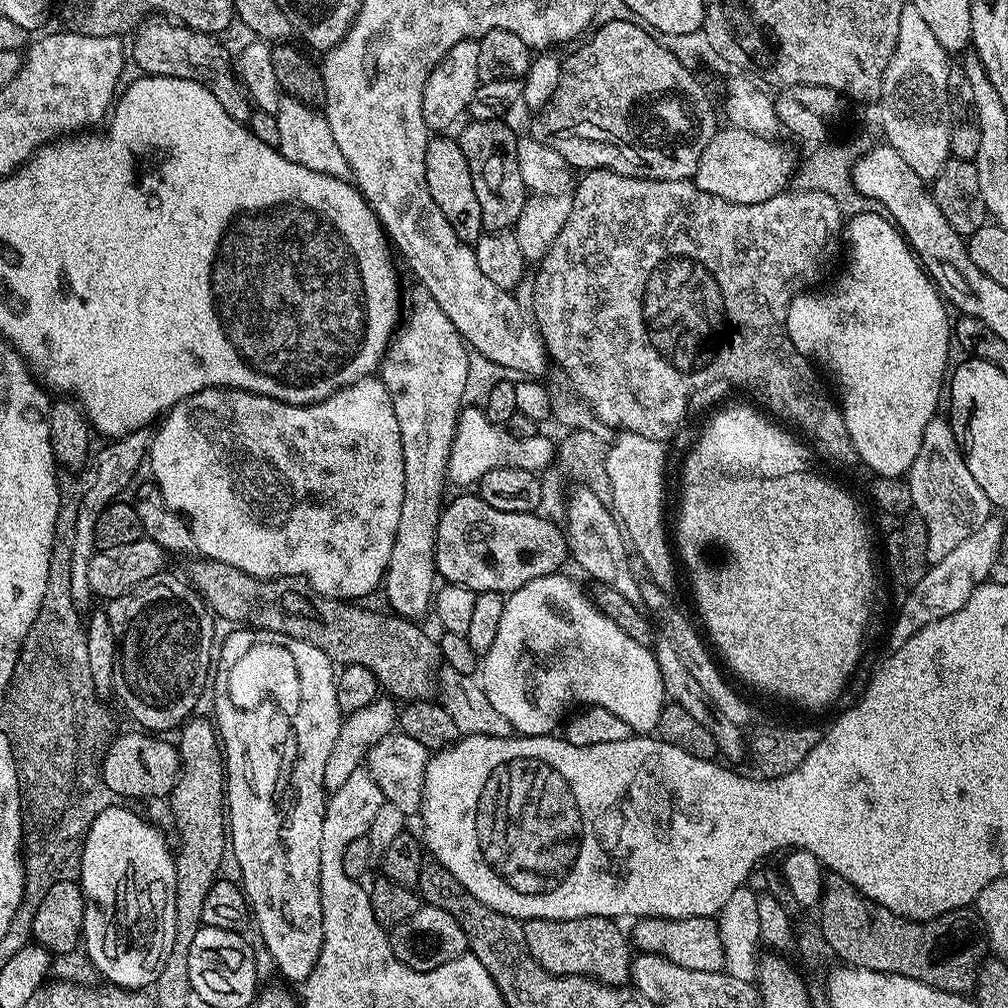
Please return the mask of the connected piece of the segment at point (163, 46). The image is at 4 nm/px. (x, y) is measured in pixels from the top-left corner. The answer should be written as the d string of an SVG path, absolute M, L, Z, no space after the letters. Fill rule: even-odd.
M148 18L135 29L136 41L130 44L130 56L136 59L141 73L150 76L173 76L196 80L204 84L222 102L222 110L230 118L248 122L254 111L253 105L246 99L242 85L234 71L233 61L228 60L228 52L220 48L215 35L199 32L168 18ZM145 23L145 24L144 24ZM144 24L144 25L143 25Z

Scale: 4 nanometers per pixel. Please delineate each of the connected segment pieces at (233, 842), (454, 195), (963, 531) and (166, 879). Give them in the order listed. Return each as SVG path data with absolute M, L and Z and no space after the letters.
M247 626L237 627L232 630L232 633L224 640L224 645L219 645L218 659L214 664L214 679L211 681L210 688L214 692L214 723L222 745L224 754L224 767L226 769L226 823L230 833L230 856L236 859L236 864L240 867L240 876L238 875L239 883L242 885L244 895L248 897L248 907L250 909L251 919L254 921L254 928L260 931L260 936L264 939L264 948L268 951L270 959L276 963L276 968L288 980L296 980L302 982L310 974L310 970L314 970L314 966L318 960L318 954L322 948L322 898L320 897L320 863L322 862L322 818L324 817L324 806L326 803L326 789L324 779L326 778L326 762L330 758L330 750L334 750L334 738L338 738L338 730L340 729L340 721L342 713L338 706L338 672L334 667L334 661L326 654L322 654L322 650L318 650L318 646L310 646L310 642L302 642L298 638L290 638L286 634L278 634L271 632L265 628L249 628Z
M436 134L429 139L426 146L426 186L430 190L430 198L438 202L438 210L446 214L446 222L454 226L454 234L462 242L475 245L476 241L485 231L482 222L482 206L478 206L478 197L474 195L474 178L470 178L470 166L466 166L466 154L462 154L462 146L459 139L448 137L448 134Z
M937 414L930 422L926 422L926 434L922 434L922 446L918 446L918 454L906 473L906 479L910 486L913 509L918 514L922 514L926 522L929 561L935 562L946 558L946 554L950 554L954 546L959 546L963 540L970 538L970 534L974 534L974 530L978 530L978 526L982 526L982 522L986 522L993 515L994 505L988 501L986 494L982 494L982 486L974 482L974 474L970 474L967 455L957 440L951 423L943 415Z
M113 806L102 810L94 818L94 822L88 828L88 833L84 835L84 846L79 849L80 867L78 869L78 881L80 888L84 892L85 912L84 927L82 935L82 948L88 951L88 956L92 959L92 964L109 980L109 985L120 990L144 990L155 985L158 974L162 970L162 962L166 962L166 954L170 954L170 946L174 942L174 890L176 889L176 862L173 849L168 848L164 841L164 836L152 824L147 824L136 812L131 812L128 808Z

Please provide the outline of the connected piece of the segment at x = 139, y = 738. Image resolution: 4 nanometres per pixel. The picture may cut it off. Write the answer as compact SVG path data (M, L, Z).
M135 730L136 732L126 732L122 735L120 733L113 737L111 742L109 743L107 751L104 753L104 757L101 760L101 772L103 774L103 781L106 782L106 786L110 791L112 791L115 797L120 798L120 796L124 798L162 798L169 797L173 790L173 786L176 784L176 780L180 773L180 755L179 749L172 743L172 745L166 741L168 739L142 731Z

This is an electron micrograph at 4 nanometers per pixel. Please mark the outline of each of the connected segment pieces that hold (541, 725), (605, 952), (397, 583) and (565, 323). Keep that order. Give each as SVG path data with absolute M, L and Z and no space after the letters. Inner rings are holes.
M552 572L549 576L533 576L530 582L526 582L526 586L507 593L502 610L502 623L498 626L498 635L494 638L494 646L490 646L490 650L482 658L482 676L484 672L482 687L486 698L490 698L494 710L498 710L498 714L502 714L502 718L506 718L506 722L510 722L513 733L521 736L547 736L555 733L561 727L565 717L577 706L605 708L610 710L610 714L618 714L618 718L622 718L622 722L626 722L626 726L630 726L633 733L655 733L656 723L666 703L664 683L662 682L662 674L658 670L655 651L651 647L634 642L634 638L630 638L630 634L623 632L618 626L614 626L614 622L610 622L610 618L606 618L606 614L602 614L602 610L598 610L592 603L589 593L585 589L583 592L570 577L564 575L560 572Z
M587 916L573 920L534 918L523 921L526 950L555 976L590 976L601 984L624 986L632 974L633 949L629 937L611 916ZM629 948L629 949L628 949ZM632 951L632 952L631 952Z
M416 290L412 296L412 313L397 327L392 343L380 362L378 378L390 394L394 406L394 418L398 422L402 442L402 466L404 467L404 493L402 514L398 514L398 530L394 538L394 550L390 550L388 570L384 573L382 592L388 595L387 607L405 620L416 620L434 604L434 593L438 588L436 571L436 535L440 513L446 503L444 480L450 476L450 450L454 442L456 424L465 407L463 391L466 385L467 358L469 348L464 339L454 330L454 322L442 314L438 302L423 290Z
M608 166L585 171L583 176L584 181L581 184L579 181L574 190L570 218L566 226L562 226L558 238L554 238L548 253L538 262L537 268L540 269L536 272L536 285L532 288L531 315L534 323L540 330L540 337L544 339L555 367L557 364L568 375L573 388L571 391L576 396L580 395L592 407L593 414L602 423L609 424L615 430L668 442L689 419L688 408L704 408L707 404L722 399L724 388L741 388L756 396L757 405L765 404L760 406L767 409L781 425L797 433L804 432L806 444L808 439L809 446L822 459L829 460L832 464L855 465L858 457L854 442L850 442L850 430L846 430L839 403L834 399L833 393L831 396L824 389L824 384L820 381L821 373L814 367L813 361L797 350L786 330L786 314L790 310L792 299L801 292L815 289L823 281L820 279L831 270L832 263L836 260L836 251L839 248L841 251L842 214L838 210L838 202L834 202L834 198L830 198L830 194L822 190L785 190L766 202L735 204L702 190L691 179L650 180L643 175L624 176Z

